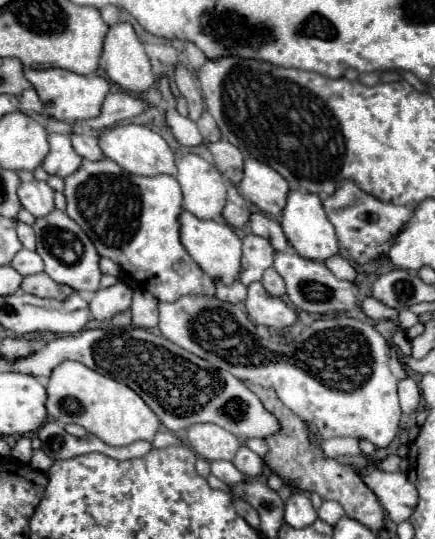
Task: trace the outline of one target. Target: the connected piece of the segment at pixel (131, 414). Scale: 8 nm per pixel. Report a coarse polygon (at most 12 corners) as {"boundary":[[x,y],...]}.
{"boundary":[[59,364],[47,412],[111,446],[153,440],[159,418],[125,384]]}

